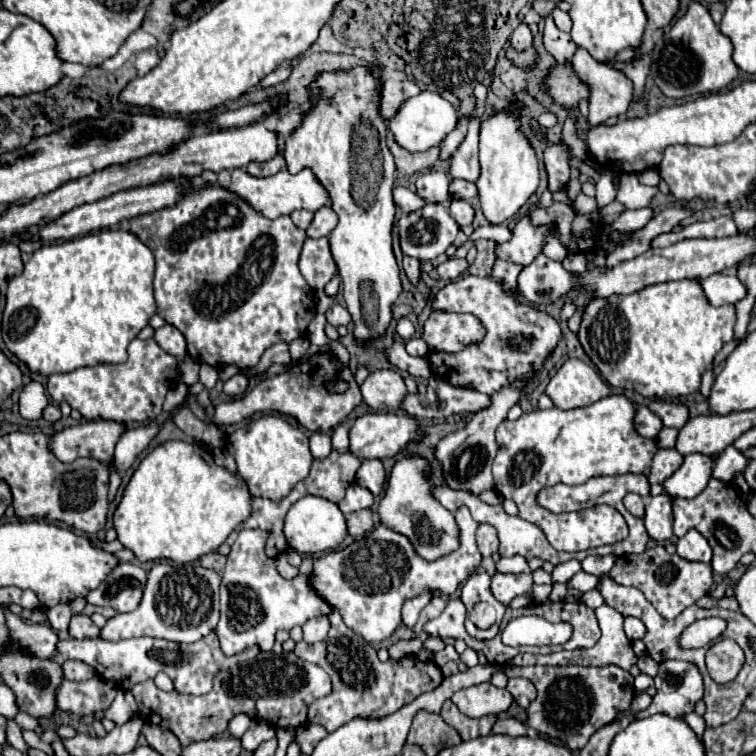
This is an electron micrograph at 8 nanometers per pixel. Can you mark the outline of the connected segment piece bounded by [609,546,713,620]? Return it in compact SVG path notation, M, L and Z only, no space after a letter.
M655 546L645 550L643 554L629 554L617 558L615 566L609 572L611 580L621 586L633 586L645 594L645 598L655 606L655 610L671 620L677 618L685 608L695 604L701 596L705 596L713 584L711 564L699 564L679 558L677 554L669 554L663 546Z

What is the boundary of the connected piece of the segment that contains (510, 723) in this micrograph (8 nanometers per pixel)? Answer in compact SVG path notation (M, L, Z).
M501 718L495 722L493 732L507 736L527 736L527 726L515 718Z

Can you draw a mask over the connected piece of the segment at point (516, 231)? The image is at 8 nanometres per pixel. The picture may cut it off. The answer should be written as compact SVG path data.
M521 218L513 228L513 238L505 244L497 244L495 254L501 260L517 262L517 264L531 264L543 250L543 238L549 226L533 226L529 218Z

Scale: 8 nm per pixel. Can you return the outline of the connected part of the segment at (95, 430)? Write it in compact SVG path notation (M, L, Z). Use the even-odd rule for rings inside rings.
M111 420L85 422L55 432L49 440L49 450L61 462L71 462L79 456L91 456L107 462L113 456L119 436L125 432L125 424Z

